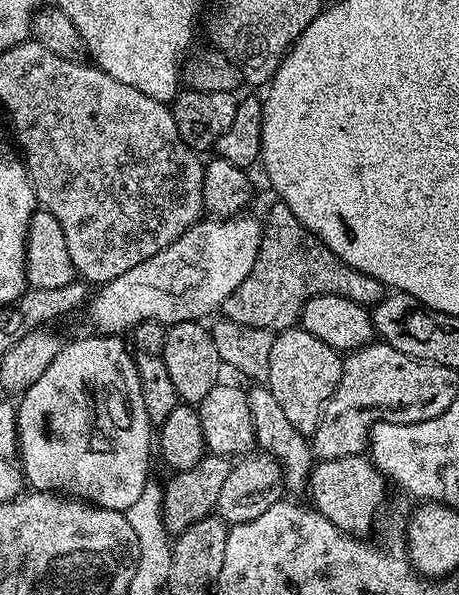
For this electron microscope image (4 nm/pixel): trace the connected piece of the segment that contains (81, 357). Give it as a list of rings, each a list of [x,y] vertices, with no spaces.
[[[93,334],[94,336],[82,336],[79,340],[63,343],[62,349],[52,358],[52,366],[28,386],[26,392],[21,393],[17,401],[18,410],[18,456],[20,467],[26,476],[26,483],[31,489],[39,492],[52,492],[65,494],[70,498],[77,498],[87,504],[93,504],[96,508],[107,508],[117,512],[125,512],[144,494],[144,486],[151,479],[150,476],[150,452],[152,456],[152,425],[148,413],[144,410],[144,398],[140,394],[140,374],[134,361],[135,353],[131,345],[122,341],[118,334]]]

